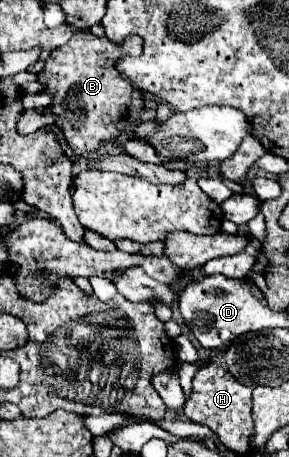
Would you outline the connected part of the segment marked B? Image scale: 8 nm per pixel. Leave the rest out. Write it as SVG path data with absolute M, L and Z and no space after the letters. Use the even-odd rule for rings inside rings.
M75 31L73 37L59 49L51 51L45 61L39 81L47 83L47 93L53 95L53 105L37 111L51 111L57 115L57 129L65 135L67 145L77 155L95 153L97 143L113 139L125 129L127 123L123 119L137 119L143 111L141 93L113 67L117 57L125 53L137 55L139 51L143 51L143 41L137 35L127 37L123 45L115 45L107 37L99 39L89 31Z

